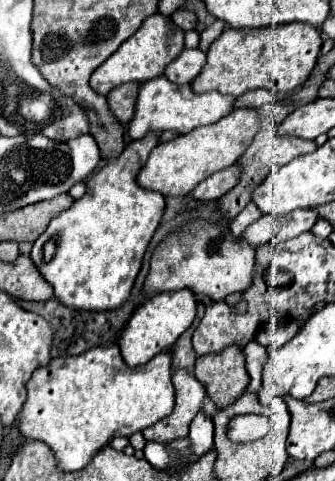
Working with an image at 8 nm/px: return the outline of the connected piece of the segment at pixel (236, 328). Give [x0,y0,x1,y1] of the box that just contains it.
[193,301,257,357]

